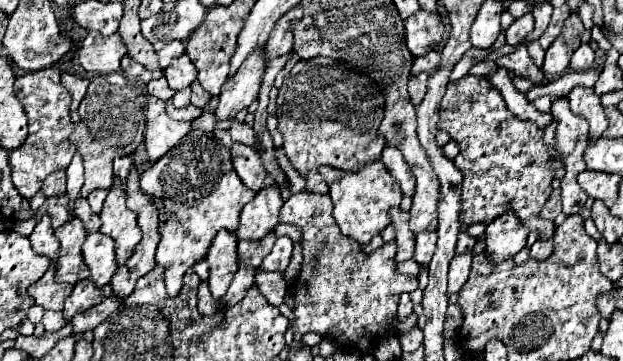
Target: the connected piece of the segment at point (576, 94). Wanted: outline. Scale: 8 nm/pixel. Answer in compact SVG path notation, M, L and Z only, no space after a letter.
M573 88L567 96L571 104L571 112L577 116L583 116L589 122L589 140L595 142L601 138L603 130L607 128L607 118L603 112L603 106L599 102L599 96L591 88Z

